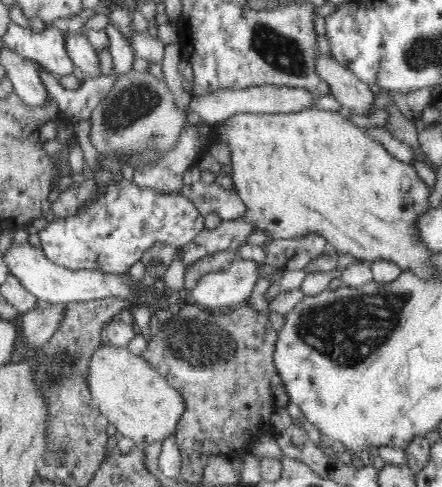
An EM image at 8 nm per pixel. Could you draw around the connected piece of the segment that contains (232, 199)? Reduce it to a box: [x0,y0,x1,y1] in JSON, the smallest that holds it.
[180,181,246,220]

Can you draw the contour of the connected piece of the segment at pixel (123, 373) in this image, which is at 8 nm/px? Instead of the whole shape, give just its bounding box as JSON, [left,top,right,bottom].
[87,343,185,445]

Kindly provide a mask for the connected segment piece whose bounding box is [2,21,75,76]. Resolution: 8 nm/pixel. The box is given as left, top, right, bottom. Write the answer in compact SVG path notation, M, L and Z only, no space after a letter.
M12 21L2 37L6 47L55 76L72 75L75 66L67 54L67 42L64 38L58 28L46 27L38 33L30 28L22 28Z

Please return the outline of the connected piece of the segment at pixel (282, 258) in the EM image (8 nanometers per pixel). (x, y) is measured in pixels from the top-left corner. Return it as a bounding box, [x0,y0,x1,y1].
[236,233,328,271]

